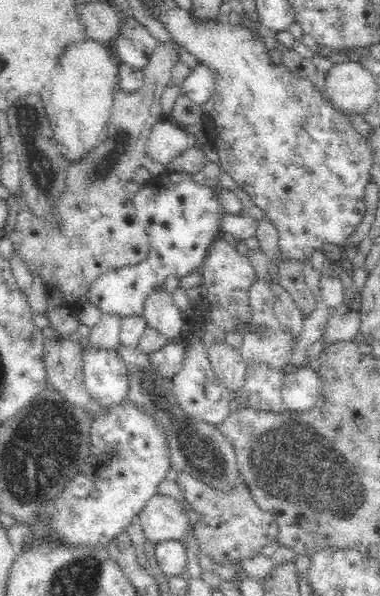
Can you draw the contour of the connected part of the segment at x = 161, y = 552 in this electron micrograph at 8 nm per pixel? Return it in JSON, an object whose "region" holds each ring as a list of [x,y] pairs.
{"region":[[[166,540],[156,544],[153,562],[167,576],[181,576],[188,569],[189,557],[183,540]]]}

